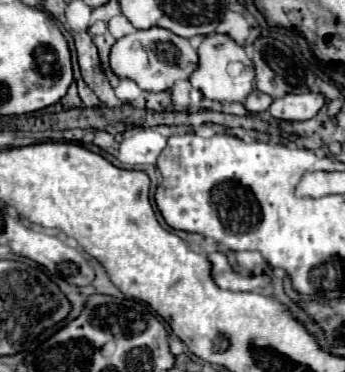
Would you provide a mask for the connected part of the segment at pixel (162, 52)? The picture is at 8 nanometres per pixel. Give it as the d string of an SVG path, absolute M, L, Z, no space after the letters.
M152 27L118 39L110 51L110 67L120 79L132 79L140 89L158 93L170 89L178 79L188 79L190 73L198 67L198 55L188 39L182 39L168 29Z

